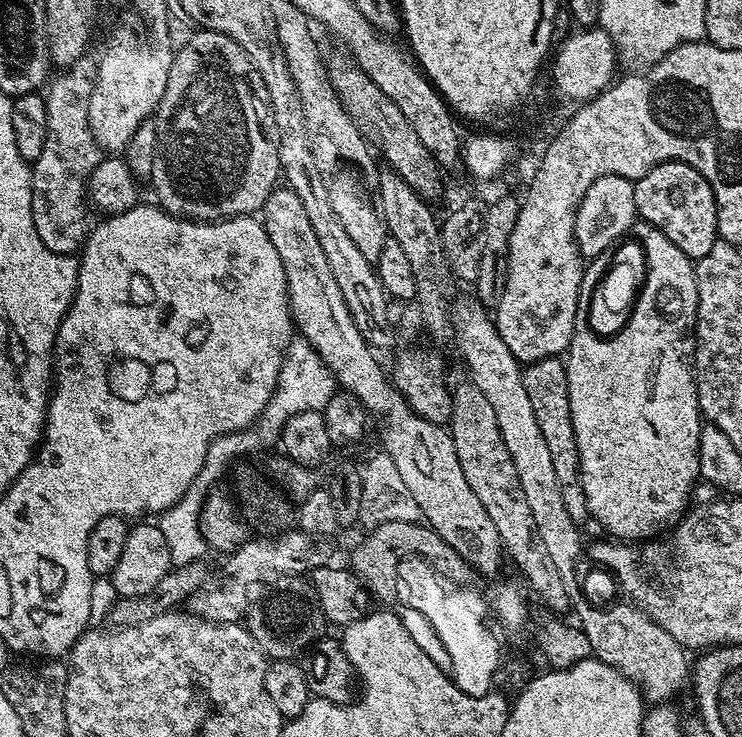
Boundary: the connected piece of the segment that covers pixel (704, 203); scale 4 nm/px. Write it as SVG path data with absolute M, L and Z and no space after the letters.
M667 160L665 164L654 166L645 176L641 176L633 183L632 189L637 217L643 223L662 230L662 234L666 234L666 238L670 238L670 242L674 242L674 246L678 246L678 250L682 250L682 254L686 254L693 262L702 259L718 243L716 196L710 182L706 182L706 178L702 178L702 174L698 174L698 170L689 164L684 164L681 160Z

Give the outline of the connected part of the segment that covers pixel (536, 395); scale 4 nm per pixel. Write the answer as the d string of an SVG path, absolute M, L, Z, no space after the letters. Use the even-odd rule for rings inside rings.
M560 358L537 360L529 363L521 371L520 381L530 398L536 422L540 426L542 438L550 453L554 470L558 473L563 504L567 510L568 518L576 524L582 524L582 521L589 519L590 513L584 489L578 483L577 472L580 468L580 459L578 458L576 435L573 430L573 418L570 414L568 381L564 379L564 365L565 361Z

